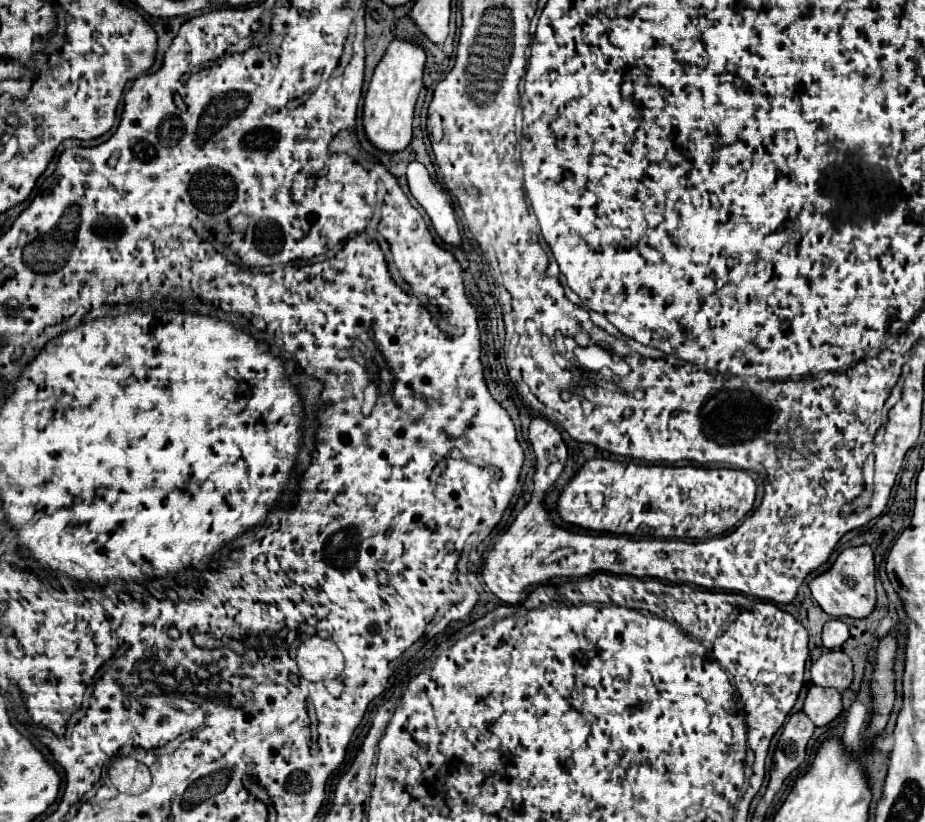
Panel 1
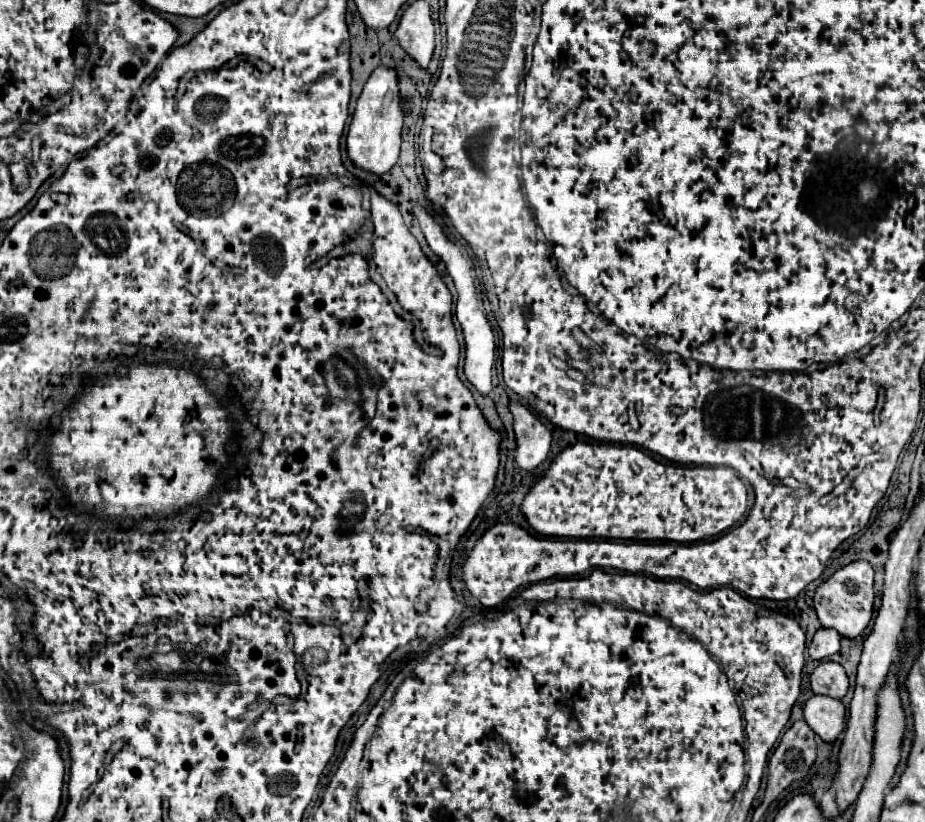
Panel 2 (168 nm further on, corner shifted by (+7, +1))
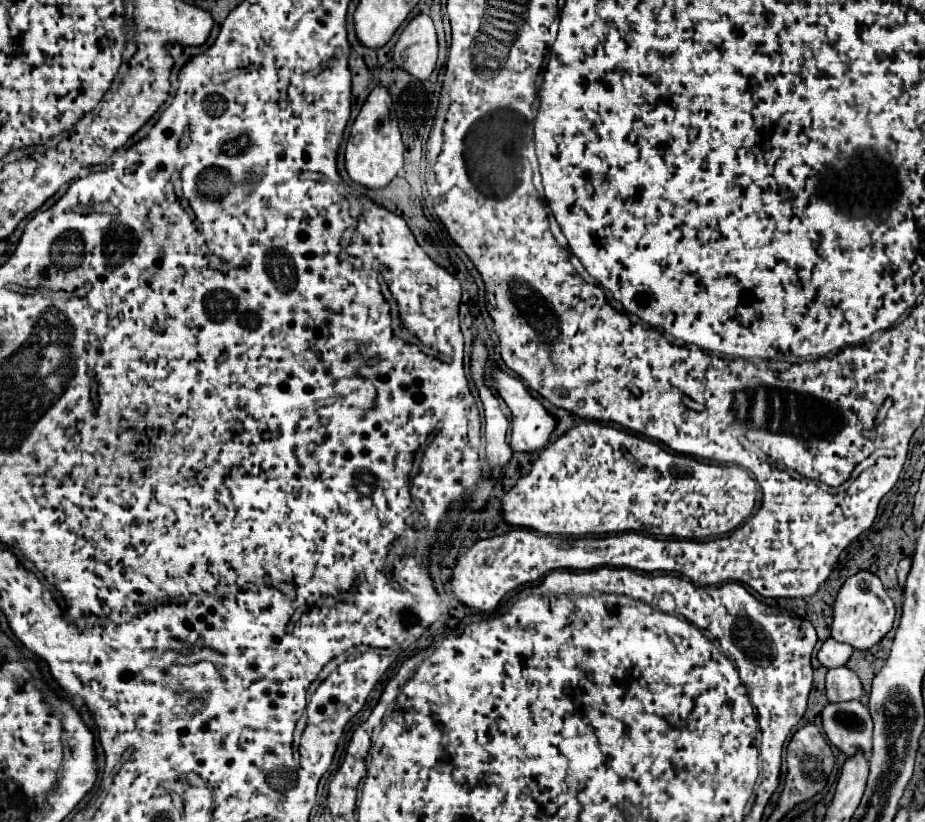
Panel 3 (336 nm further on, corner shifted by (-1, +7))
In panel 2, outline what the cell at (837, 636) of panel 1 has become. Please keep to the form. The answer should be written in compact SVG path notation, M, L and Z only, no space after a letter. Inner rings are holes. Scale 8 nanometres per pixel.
M819 628L811 640L809 656L813 660L825 660L825 658L833 656L835 652L839 652L839 640L841 640L841 636L835 634L835 630Z

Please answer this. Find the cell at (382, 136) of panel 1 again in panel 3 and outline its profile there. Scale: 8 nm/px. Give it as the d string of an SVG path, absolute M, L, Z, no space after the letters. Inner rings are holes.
M377 86L365 100L359 116L351 126L351 134L345 148L345 170L349 178L365 188L385 188L403 168L403 140L399 126L389 118L391 96L385 88Z

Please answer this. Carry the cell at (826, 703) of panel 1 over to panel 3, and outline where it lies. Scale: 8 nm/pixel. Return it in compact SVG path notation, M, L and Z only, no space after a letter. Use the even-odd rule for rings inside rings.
M859 700L827 704L823 710L823 730L829 742L845 756L855 756L859 750L871 754L873 720L869 708Z

